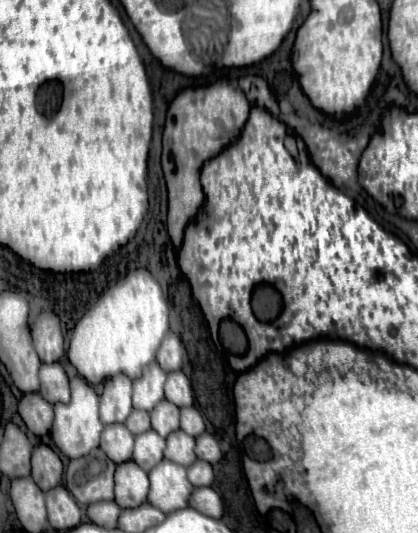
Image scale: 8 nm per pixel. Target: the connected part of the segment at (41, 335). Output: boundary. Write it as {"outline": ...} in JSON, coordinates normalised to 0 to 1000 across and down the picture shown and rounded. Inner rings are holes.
{"outline":[[[96,585],[77,608],[77,642],[91,672],[105,683],[129,683],[153,664],[153,630],[144,623],[144,600],[129,585]]]}

